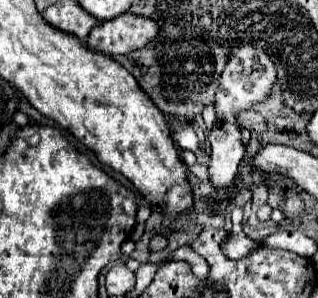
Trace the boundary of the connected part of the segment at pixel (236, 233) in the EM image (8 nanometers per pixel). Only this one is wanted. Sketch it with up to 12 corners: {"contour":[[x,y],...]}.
{"contour":[[242,208],[232,210],[224,254],[238,260],[260,244],[242,230]]}

